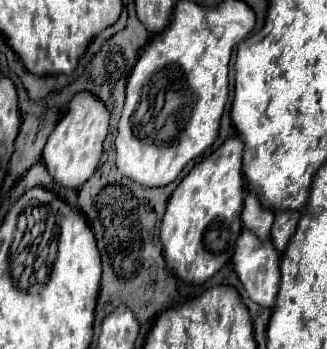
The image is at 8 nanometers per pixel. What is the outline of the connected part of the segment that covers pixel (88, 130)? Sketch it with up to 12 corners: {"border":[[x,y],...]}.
{"border":[[77,92],[41,160],[81,188],[99,164],[109,110]]}

